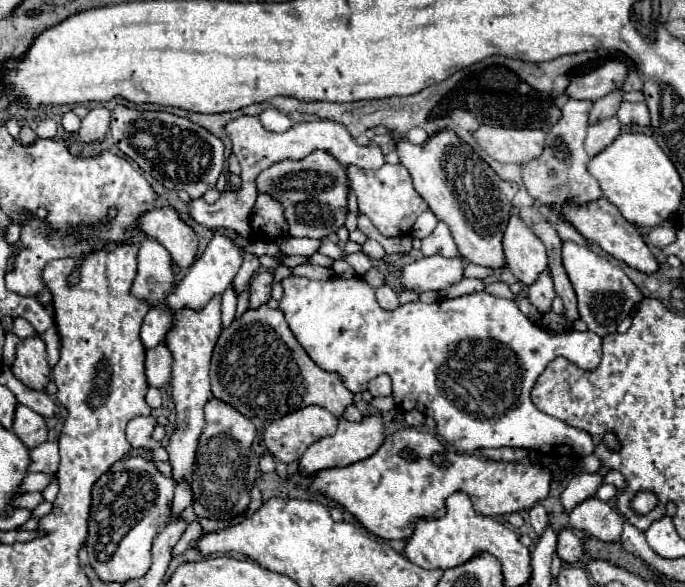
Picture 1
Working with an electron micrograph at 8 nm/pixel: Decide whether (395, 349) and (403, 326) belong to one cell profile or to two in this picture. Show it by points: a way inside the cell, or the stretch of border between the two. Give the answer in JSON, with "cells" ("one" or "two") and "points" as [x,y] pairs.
{"cells":"one","points":[[409,341],[412,326]]}

